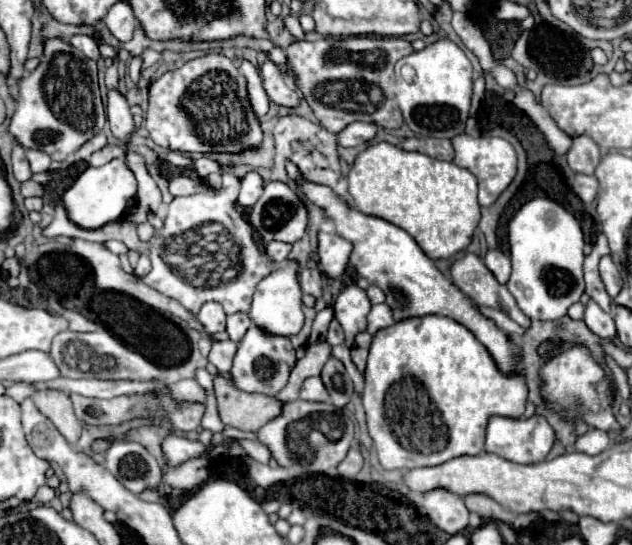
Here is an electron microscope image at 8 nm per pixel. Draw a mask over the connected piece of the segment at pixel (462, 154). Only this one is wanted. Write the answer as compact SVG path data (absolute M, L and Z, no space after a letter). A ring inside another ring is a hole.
M467 133L455 135L451 143L455 149L453 163L457 167L471 171L479 181L479 205L483 207L493 205L517 175L517 155L515 155L513 145L499 137L471 137Z

